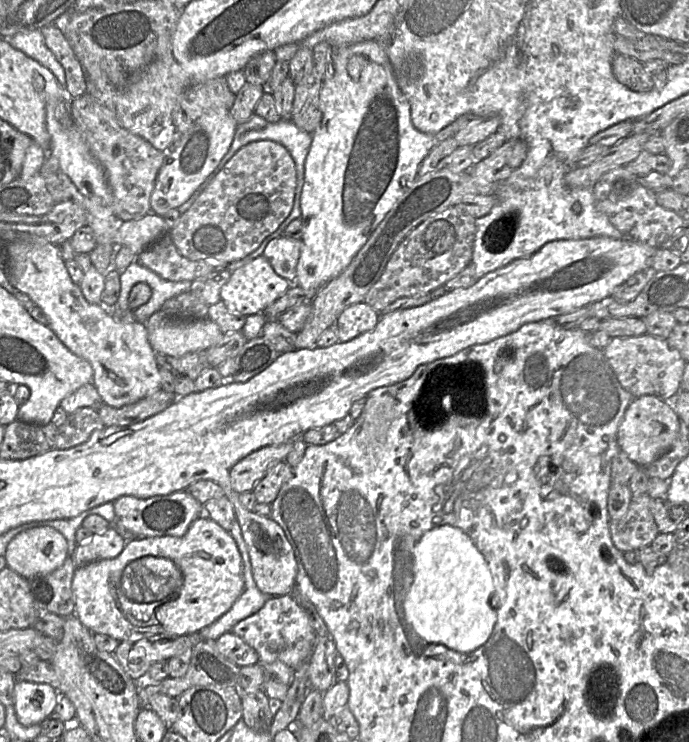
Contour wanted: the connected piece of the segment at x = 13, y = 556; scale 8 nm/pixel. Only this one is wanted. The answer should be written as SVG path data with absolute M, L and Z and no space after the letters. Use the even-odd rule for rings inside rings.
M48 526L18 533L8 544L6 565L25 579L58 569L68 557L65 537Z

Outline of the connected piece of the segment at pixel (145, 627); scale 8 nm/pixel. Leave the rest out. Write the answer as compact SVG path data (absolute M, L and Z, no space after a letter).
M200 517L192 522L187 532L180 537L160 536L152 538L134 538L128 540L123 551L113 559L100 560L77 567L73 580L74 614L93 634L103 634L123 642L127 639L141 639L156 635L183 636L198 633L227 613L244 590L243 562L238 546L230 531L222 528L209 517Z

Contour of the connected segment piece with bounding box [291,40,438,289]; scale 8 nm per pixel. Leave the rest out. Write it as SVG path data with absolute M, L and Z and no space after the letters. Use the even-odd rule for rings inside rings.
M373 40L335 49L319 104L321 121L312 133L305 159L300 197L304 231L296 277L291 282L303 289L319 289L344 271L386 213L418 177L420 164L438 143L437 134L426 134L414 127L410 103L396 82L387 54Z

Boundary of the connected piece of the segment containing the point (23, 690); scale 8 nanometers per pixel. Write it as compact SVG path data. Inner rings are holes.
M18 681L14 687L16 718L23 726L40 724L54 712L61 694L46 683Z

